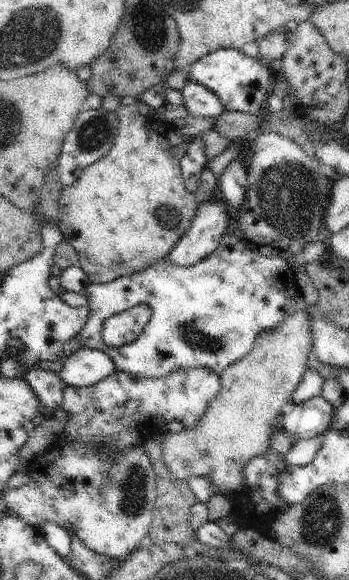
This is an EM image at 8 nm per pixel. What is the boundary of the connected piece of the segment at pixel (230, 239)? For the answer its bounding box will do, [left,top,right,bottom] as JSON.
[58,230,301,388]

